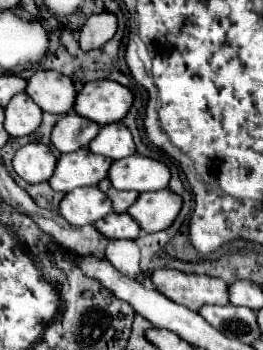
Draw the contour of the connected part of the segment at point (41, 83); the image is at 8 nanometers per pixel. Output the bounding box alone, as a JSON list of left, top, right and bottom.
[25,70,77,114]

